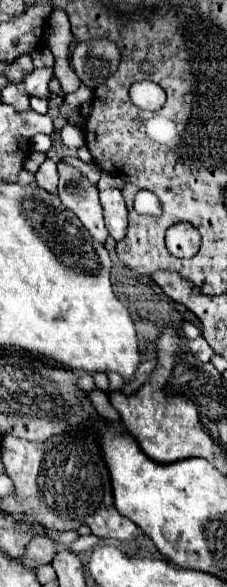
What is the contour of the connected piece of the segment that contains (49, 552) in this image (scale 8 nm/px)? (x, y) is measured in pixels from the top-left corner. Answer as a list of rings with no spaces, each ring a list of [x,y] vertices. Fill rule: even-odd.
[[[41,535],[41,537],[35,537],[31,543],[29,543],[29,549],[25,553],[25,557],[21,559],[23,565],[27,567],[39,567],[39,565],[45,565],[53,559],[53,555],[57,553],[59,545],[49,539],[47,535]]]

